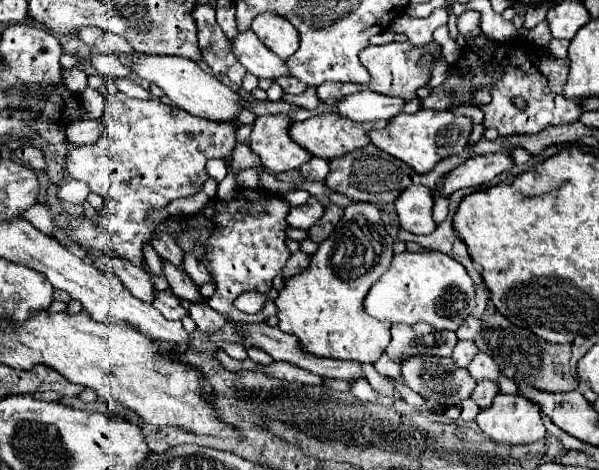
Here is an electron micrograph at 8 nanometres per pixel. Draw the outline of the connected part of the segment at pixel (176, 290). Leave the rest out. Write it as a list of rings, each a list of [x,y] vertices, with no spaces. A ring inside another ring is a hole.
[[[162,259],[162,271],[164,271],[166,279],[168,279],[170,291],[172,291],[176,297],[188,299],[190,303],[196,303],[196,301],[202,299],[202,297],[200,297],[200,289],[192,283],[192,279],[190,279],[180,267],[176,267],[176,265],[172,265],[170,261]]]

